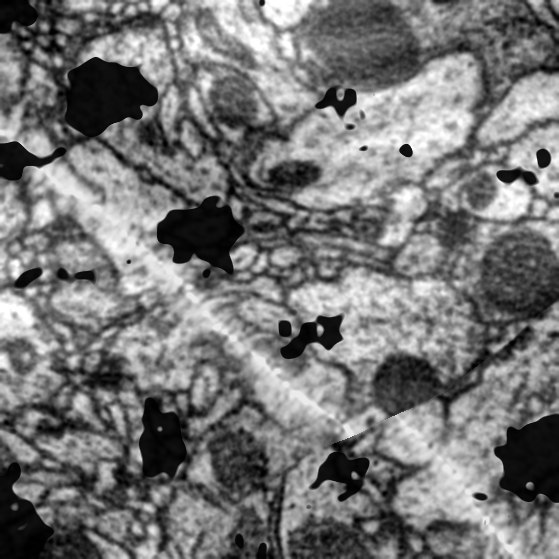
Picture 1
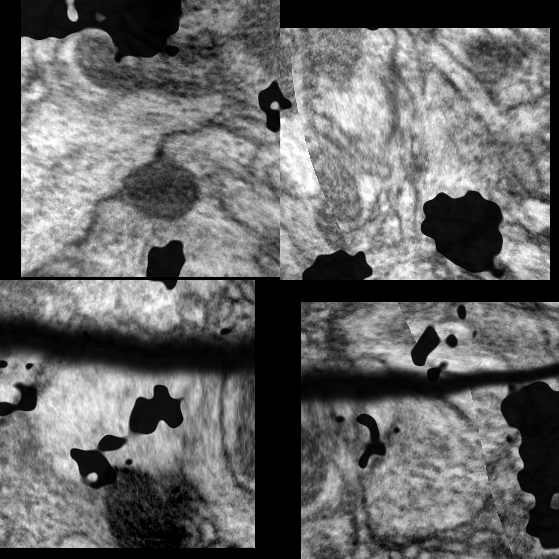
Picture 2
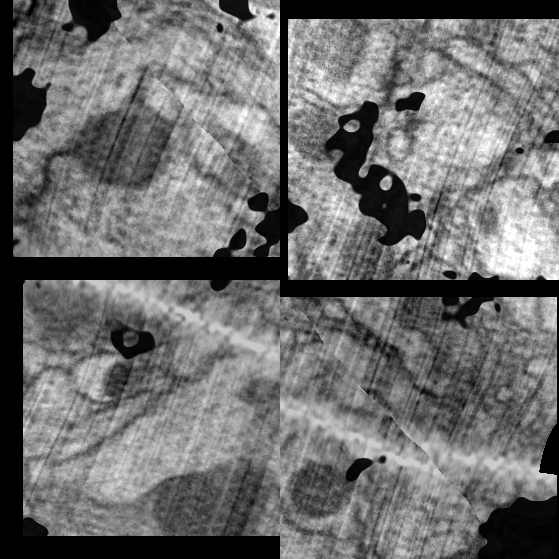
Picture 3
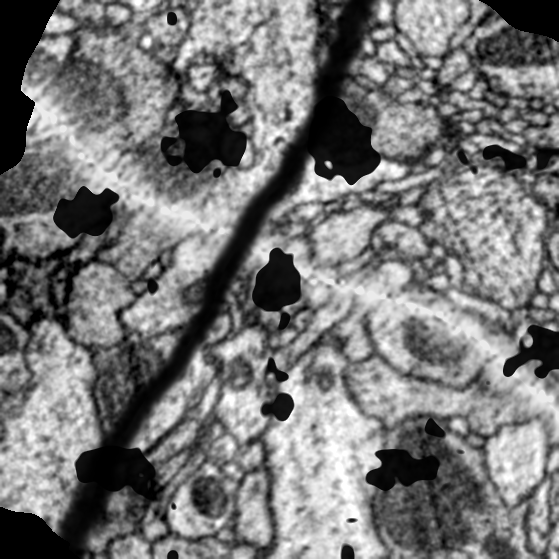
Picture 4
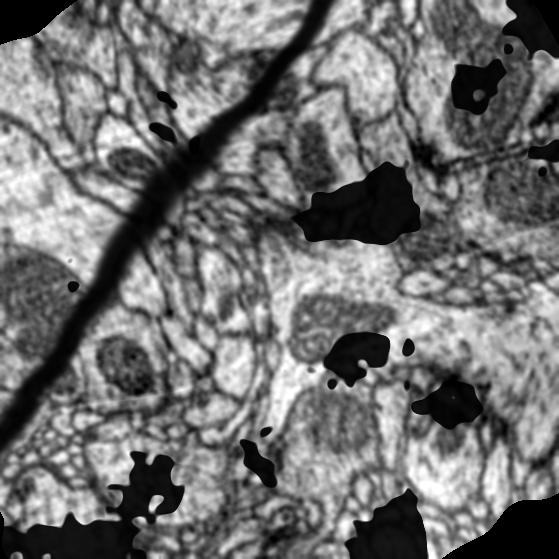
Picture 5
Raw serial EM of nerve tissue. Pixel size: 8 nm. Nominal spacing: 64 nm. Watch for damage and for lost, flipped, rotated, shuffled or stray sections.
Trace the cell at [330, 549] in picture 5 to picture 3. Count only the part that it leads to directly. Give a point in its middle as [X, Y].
[530, 411]

